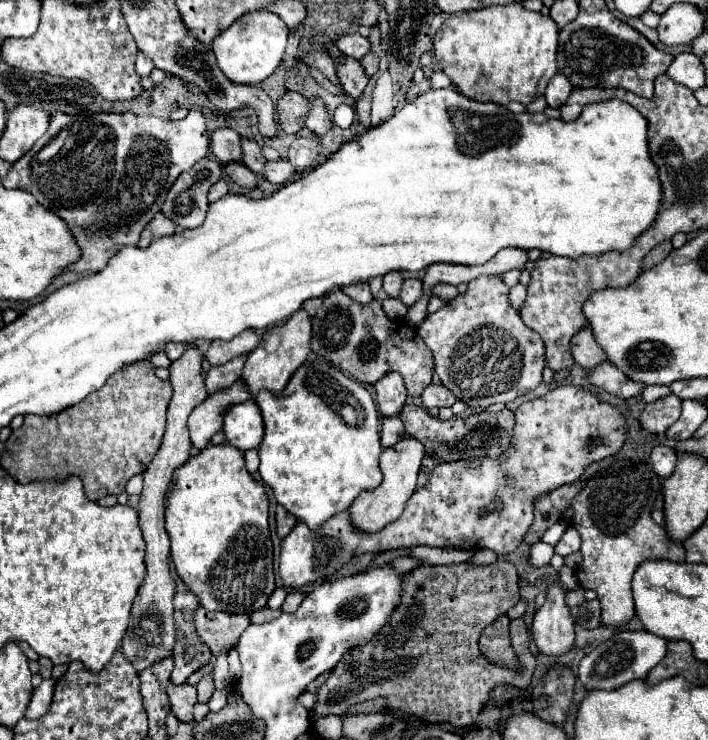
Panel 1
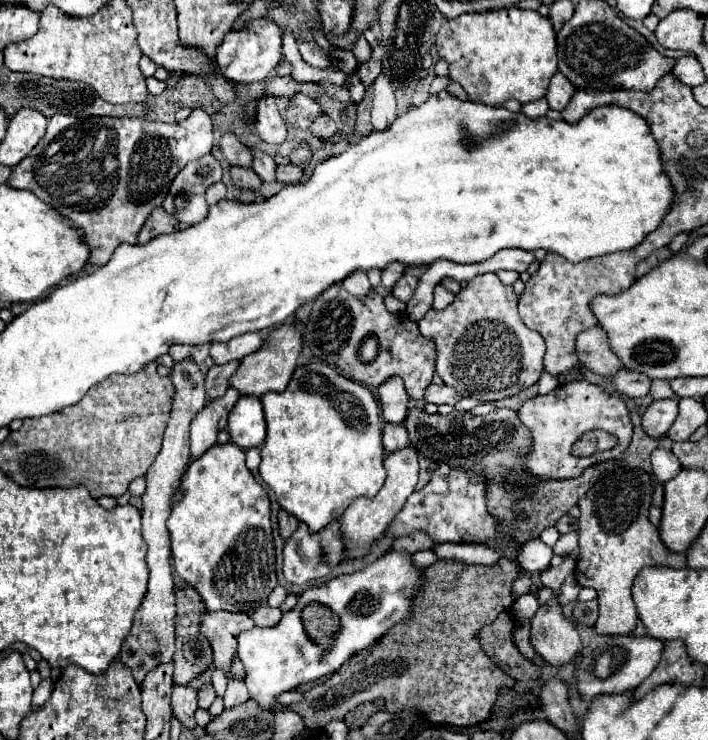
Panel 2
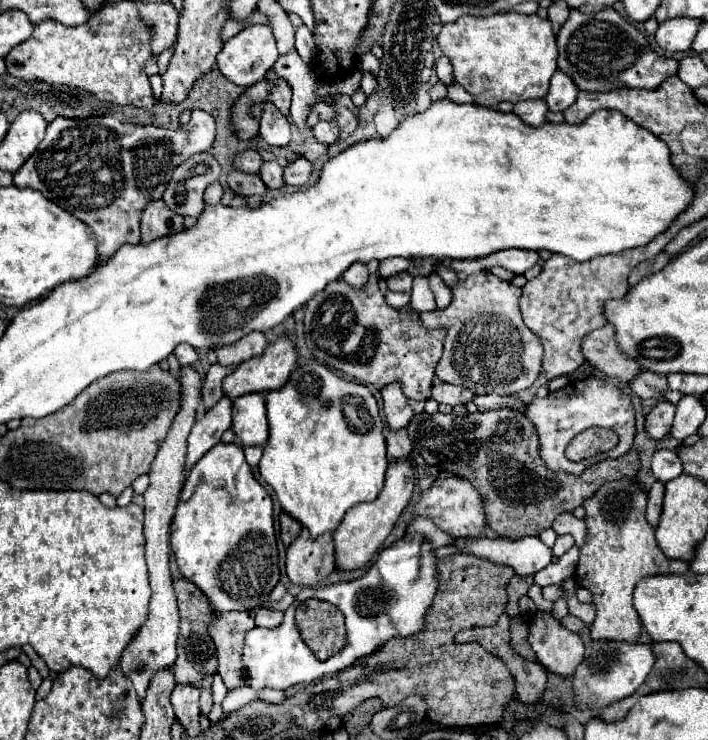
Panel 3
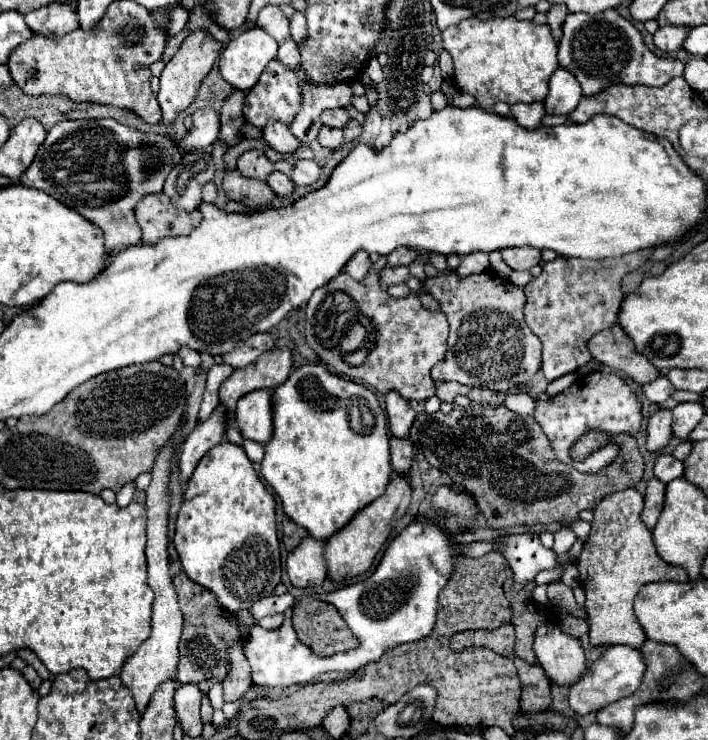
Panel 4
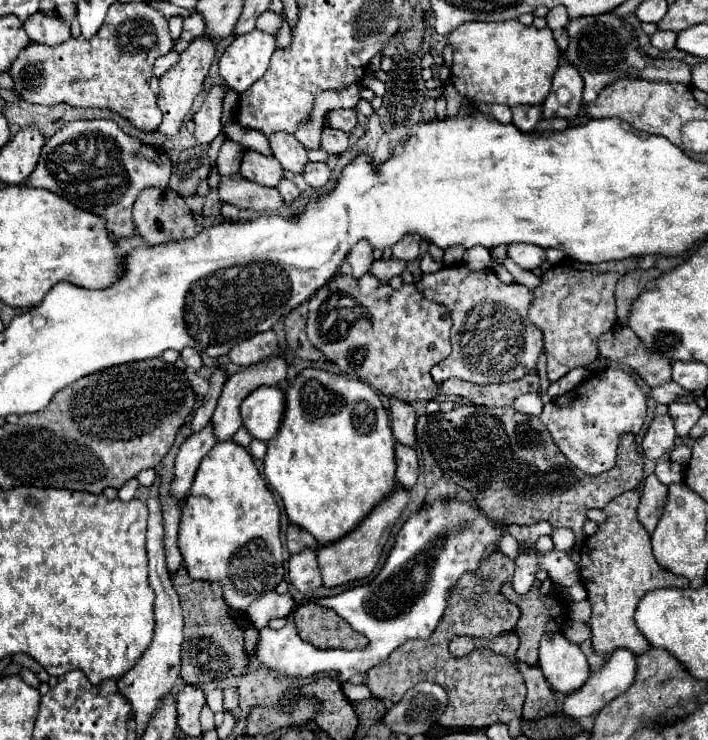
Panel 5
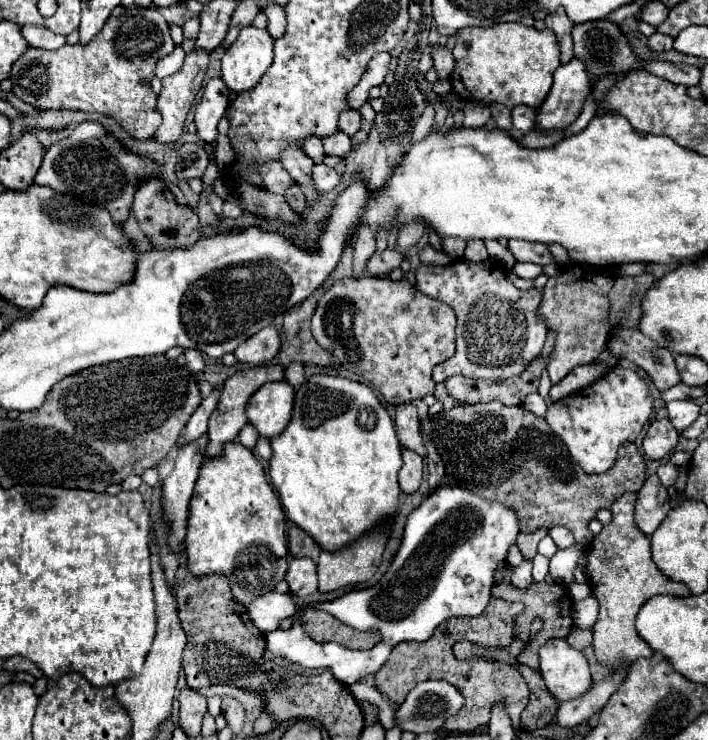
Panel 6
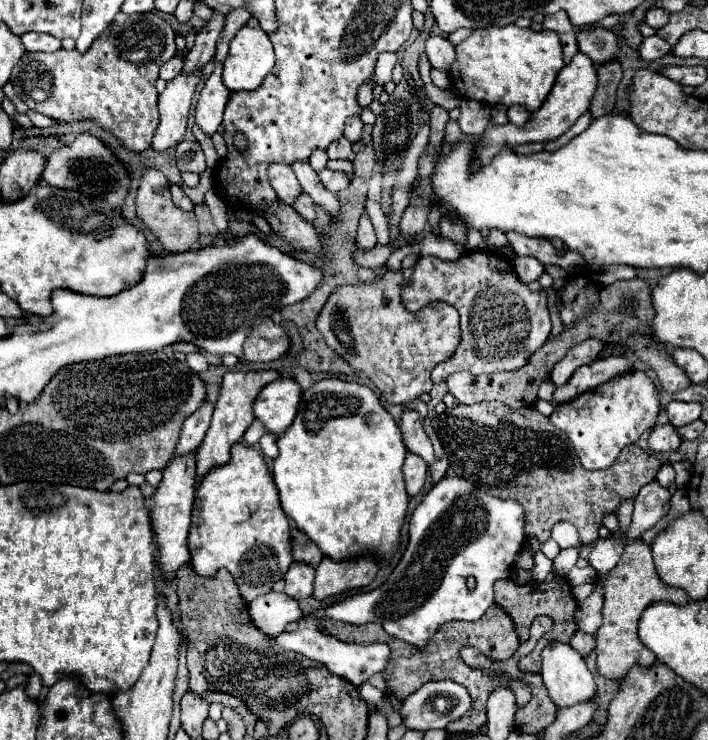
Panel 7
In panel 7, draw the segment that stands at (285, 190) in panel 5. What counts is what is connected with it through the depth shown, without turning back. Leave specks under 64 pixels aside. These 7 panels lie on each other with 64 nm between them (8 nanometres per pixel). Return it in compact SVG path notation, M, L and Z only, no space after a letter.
M300 194L296 200L294 200L294 204L292 204L292 208L304 218L304 220L308 220L308 222L314 222L314 218L316 218L316 212L314 212L314 202L312 202L312 198L308 196L308 194Z

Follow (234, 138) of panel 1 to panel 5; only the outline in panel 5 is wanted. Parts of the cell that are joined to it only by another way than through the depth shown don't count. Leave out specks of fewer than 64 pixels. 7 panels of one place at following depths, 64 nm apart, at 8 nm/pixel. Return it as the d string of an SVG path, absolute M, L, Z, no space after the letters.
M246 150L242 164L240 164L240 174L252 182L258 182L258 184L264 184L270 188L274 188L276 180L280 180L284 176L278 160L266 158L256 150Z

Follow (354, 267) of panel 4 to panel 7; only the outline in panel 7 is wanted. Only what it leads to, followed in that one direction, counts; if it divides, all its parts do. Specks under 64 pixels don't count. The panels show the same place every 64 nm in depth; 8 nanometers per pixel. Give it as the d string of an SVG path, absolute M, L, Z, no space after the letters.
M364 212L360 218L360 226L358 226L358 236L356 236L356 246L360 250L370 250L376 246L376 234L372 228L372 222L368 218L368 214Z

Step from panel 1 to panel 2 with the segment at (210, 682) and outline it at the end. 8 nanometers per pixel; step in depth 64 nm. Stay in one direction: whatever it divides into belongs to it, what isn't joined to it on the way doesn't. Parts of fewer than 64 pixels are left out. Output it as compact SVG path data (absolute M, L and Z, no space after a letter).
M208 682L204 684L200 690L198 690L198 706L200 708L210 708L210 704L214 702L216 698L216 692L214 692L214 686Z

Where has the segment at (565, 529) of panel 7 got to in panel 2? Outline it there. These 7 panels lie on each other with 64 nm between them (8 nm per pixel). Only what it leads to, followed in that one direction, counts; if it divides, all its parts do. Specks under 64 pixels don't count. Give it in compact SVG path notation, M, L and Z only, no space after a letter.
M568 532L568 534L562 534L560 540L554 544L554 554L568 556L576 548L578 548L578 534L576 532Z

